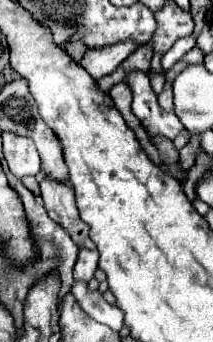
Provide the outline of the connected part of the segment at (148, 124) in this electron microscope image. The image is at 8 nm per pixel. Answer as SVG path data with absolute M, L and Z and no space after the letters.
M131 72L125 80L133 90L133 114L141 120L141 124L149 130L151 136L161 134L165 138L175 138L185 130L175 114L169 114L163 108L159 108L157 96L151 90L149 76L145 72Z

